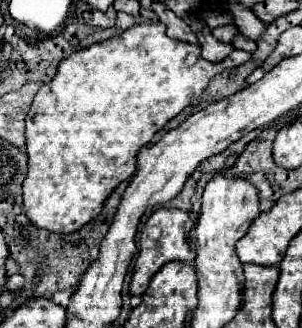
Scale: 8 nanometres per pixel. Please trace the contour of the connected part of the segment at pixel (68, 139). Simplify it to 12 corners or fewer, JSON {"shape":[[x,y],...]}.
{"shape":[[161,22],[65,58],[25,118],[29,222],[69,234],[223,68]]}

